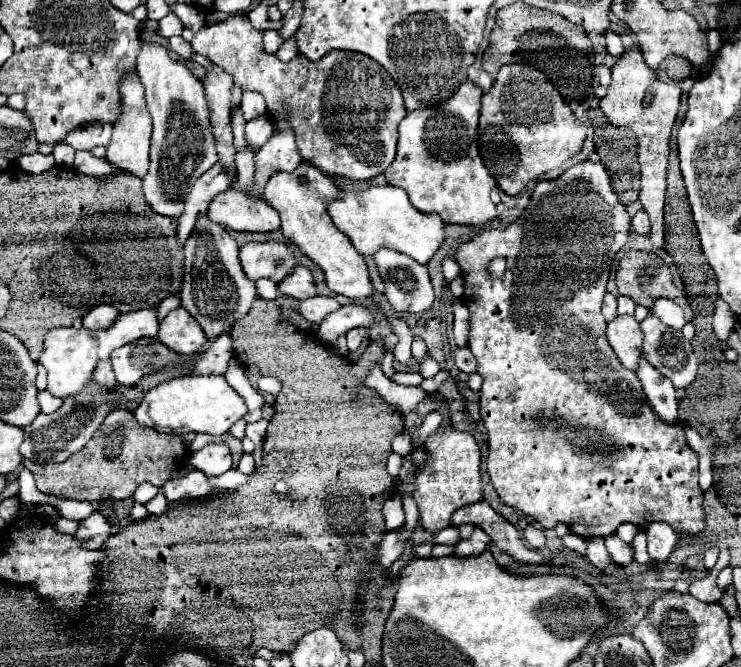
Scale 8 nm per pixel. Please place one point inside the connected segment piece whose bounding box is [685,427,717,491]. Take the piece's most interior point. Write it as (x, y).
(704, 446)

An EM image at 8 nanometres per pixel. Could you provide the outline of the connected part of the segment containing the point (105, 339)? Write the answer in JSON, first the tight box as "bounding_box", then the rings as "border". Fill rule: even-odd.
{"bounding_box":[39,307,159,397],"border":[[[155,307],[153,309],[143,309],[143,311],[133,311],[133,313],[123,313],[117,317],[115,323],[111,323],[107,329],[99,331],[89,331],[89,329],[75,329],[75,327],[65,327],[65,329],[53,329],[45,337],[45,351],[39,359],[39,363],[47,369],[47,389],[59,397],[75,397],[85,389],[85,385],[93,379],[93,371],[99,361],[109,361],[111,353],[127,343],[133,343],[141,337],[155,337],[159,329],[159,321],[155,317]]]}

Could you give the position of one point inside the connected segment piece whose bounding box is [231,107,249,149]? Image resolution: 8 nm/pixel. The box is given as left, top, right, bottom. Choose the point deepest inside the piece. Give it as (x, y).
(237, 121)

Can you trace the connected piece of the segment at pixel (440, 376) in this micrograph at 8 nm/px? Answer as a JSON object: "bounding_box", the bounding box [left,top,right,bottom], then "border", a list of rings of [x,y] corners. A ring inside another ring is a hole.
{"bounding_box":[420,371,452,393],"border":[[[439,371],[436,376],[424,379],[423,383],[420,385],[420,387],[427,391],[428,393],[433,393],[438,390],[439,386],[448,378],[452,377],[452,375],[449,372],[446,371]]]}

